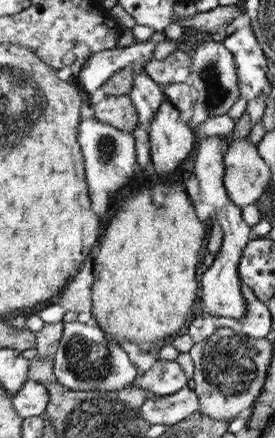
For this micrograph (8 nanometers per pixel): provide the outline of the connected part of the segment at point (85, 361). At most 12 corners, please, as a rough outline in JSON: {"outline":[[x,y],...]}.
{"outline":[[65,322],[55,378],[72,392],[136,384],[137,367],[103,330]]}

